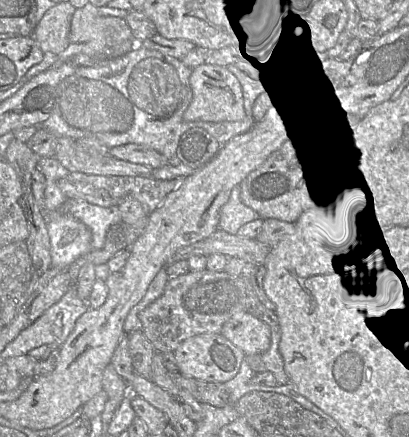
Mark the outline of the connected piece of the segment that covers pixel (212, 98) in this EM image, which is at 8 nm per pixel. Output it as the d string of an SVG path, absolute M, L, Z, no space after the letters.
M212 64L199 65L190 75L192 100L183 114L185 122L242 121L246 117L241 84L227 67Z

